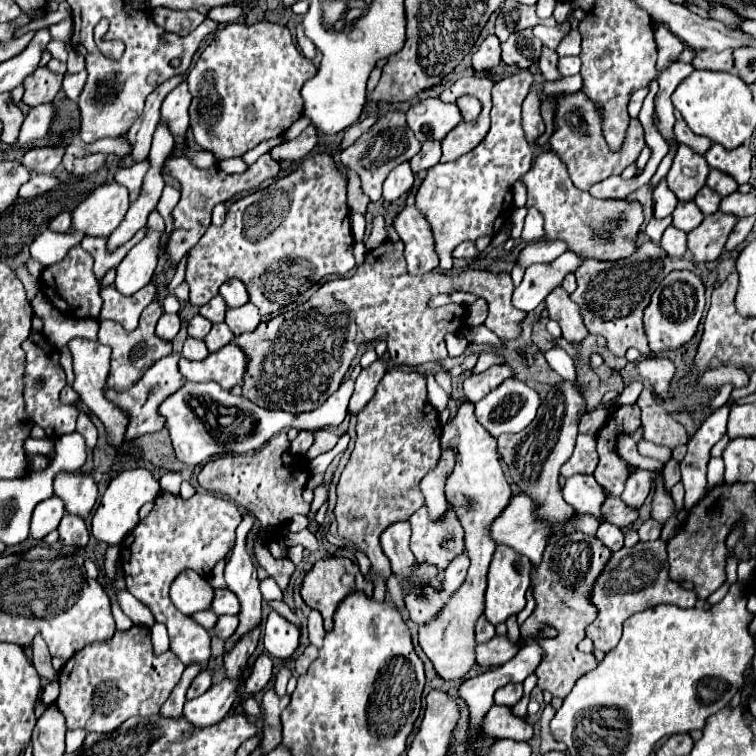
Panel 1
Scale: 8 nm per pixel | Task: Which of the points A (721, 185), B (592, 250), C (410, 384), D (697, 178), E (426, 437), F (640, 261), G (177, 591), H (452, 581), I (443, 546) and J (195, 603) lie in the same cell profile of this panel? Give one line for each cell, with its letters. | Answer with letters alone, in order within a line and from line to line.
A
B
C E
D
F
G J
H
I

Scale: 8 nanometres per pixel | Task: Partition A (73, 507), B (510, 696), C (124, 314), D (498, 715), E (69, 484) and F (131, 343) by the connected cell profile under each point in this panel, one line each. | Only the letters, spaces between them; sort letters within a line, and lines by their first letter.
A E
B
C
D
F

